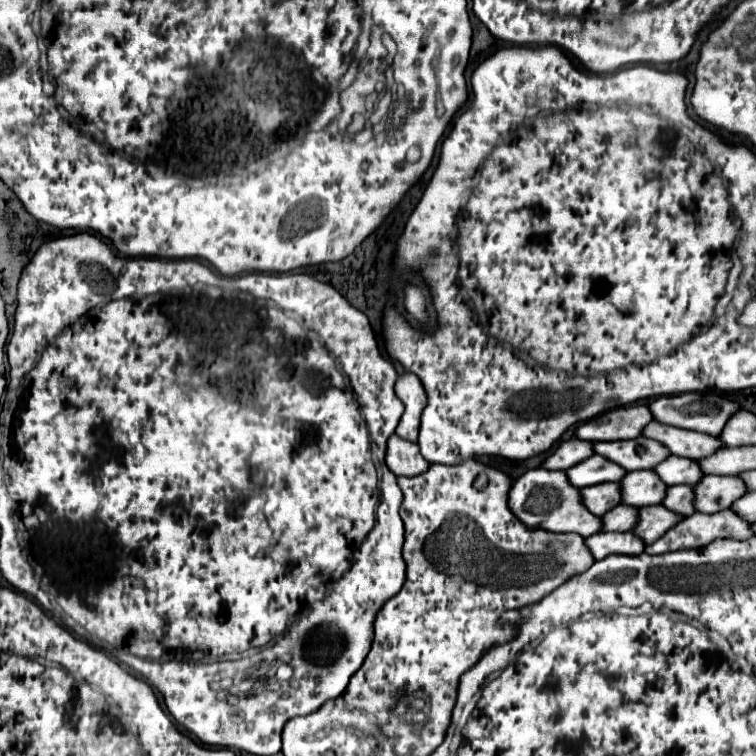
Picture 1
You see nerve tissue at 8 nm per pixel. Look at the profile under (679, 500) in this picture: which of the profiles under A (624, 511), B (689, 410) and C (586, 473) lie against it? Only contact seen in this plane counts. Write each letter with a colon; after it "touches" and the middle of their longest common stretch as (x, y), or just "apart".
A: apart
B: apart
C: apart

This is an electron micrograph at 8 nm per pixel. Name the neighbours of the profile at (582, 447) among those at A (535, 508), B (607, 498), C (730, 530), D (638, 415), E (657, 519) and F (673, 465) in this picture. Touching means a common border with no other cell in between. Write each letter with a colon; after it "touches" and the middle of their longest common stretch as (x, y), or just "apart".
A: touches (552, 469)
B: apart
C: apart
D: touches (584, 439)
E: apart
F: apart

